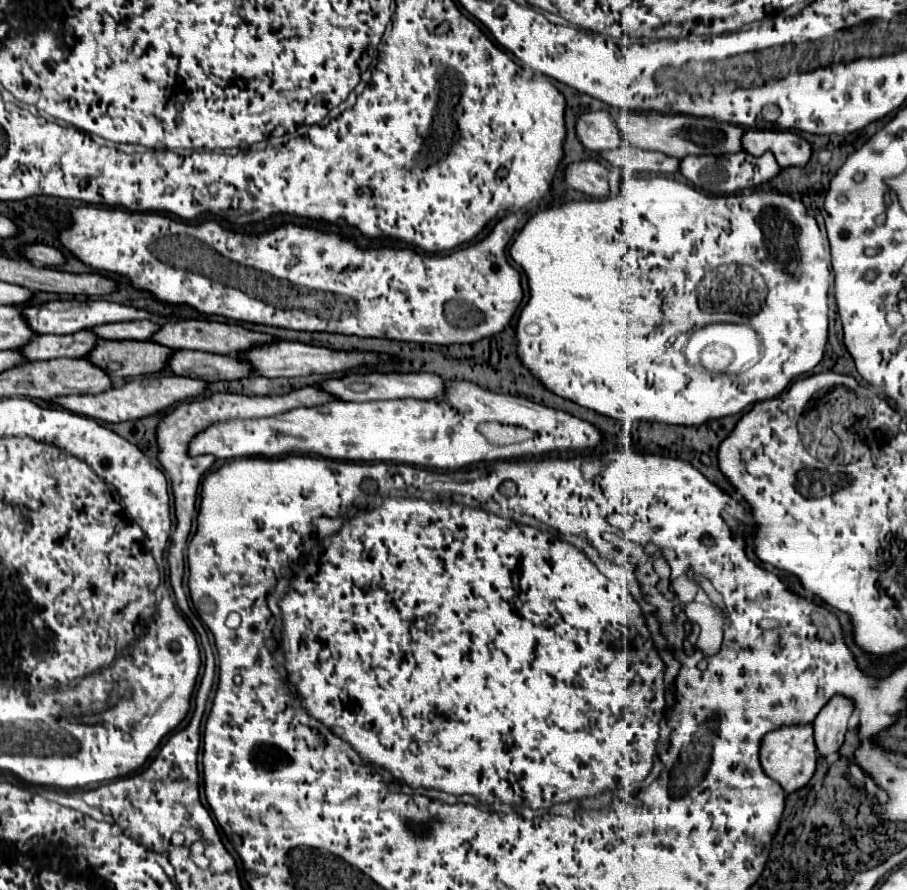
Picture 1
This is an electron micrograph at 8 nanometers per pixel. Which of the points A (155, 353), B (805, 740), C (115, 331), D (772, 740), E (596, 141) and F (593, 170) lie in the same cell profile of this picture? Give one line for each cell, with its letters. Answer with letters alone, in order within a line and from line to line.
A
B D
C
E
F

